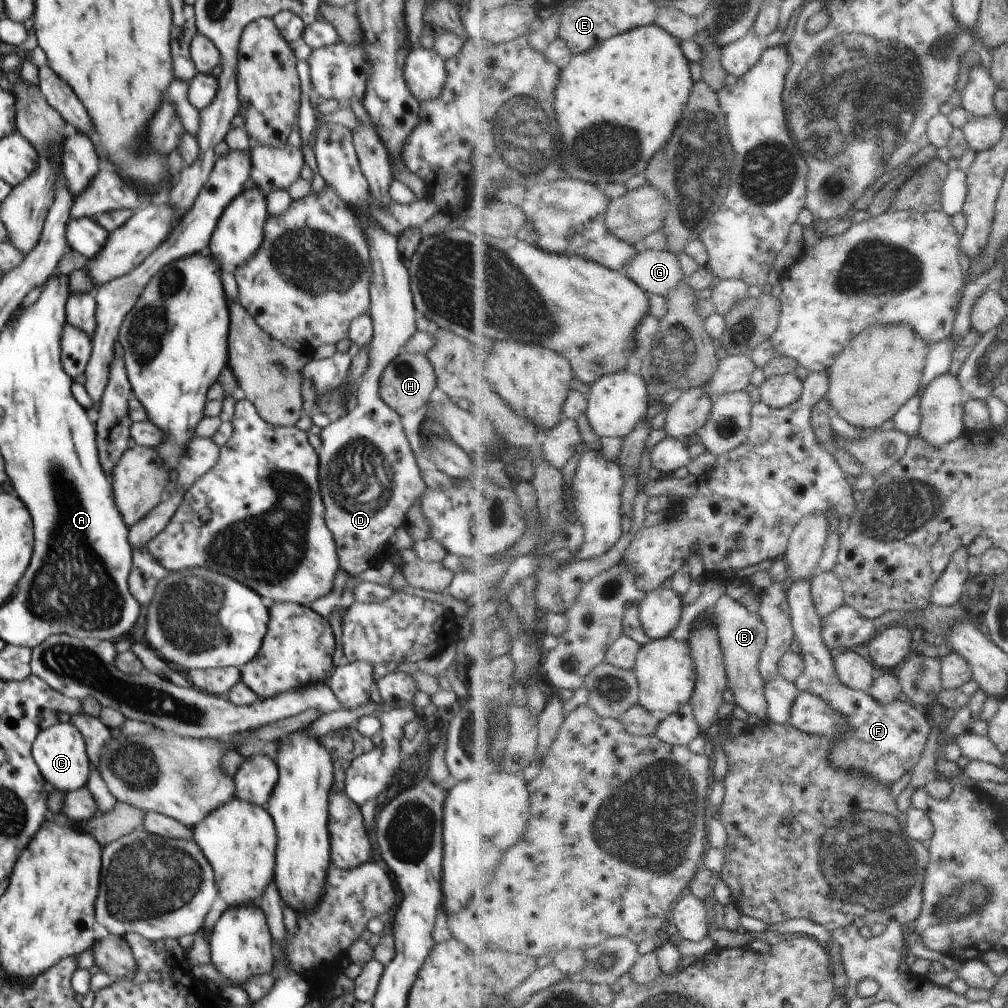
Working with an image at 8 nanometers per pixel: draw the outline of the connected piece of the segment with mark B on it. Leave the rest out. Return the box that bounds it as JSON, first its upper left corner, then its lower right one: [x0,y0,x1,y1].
[715,596,772,721]

